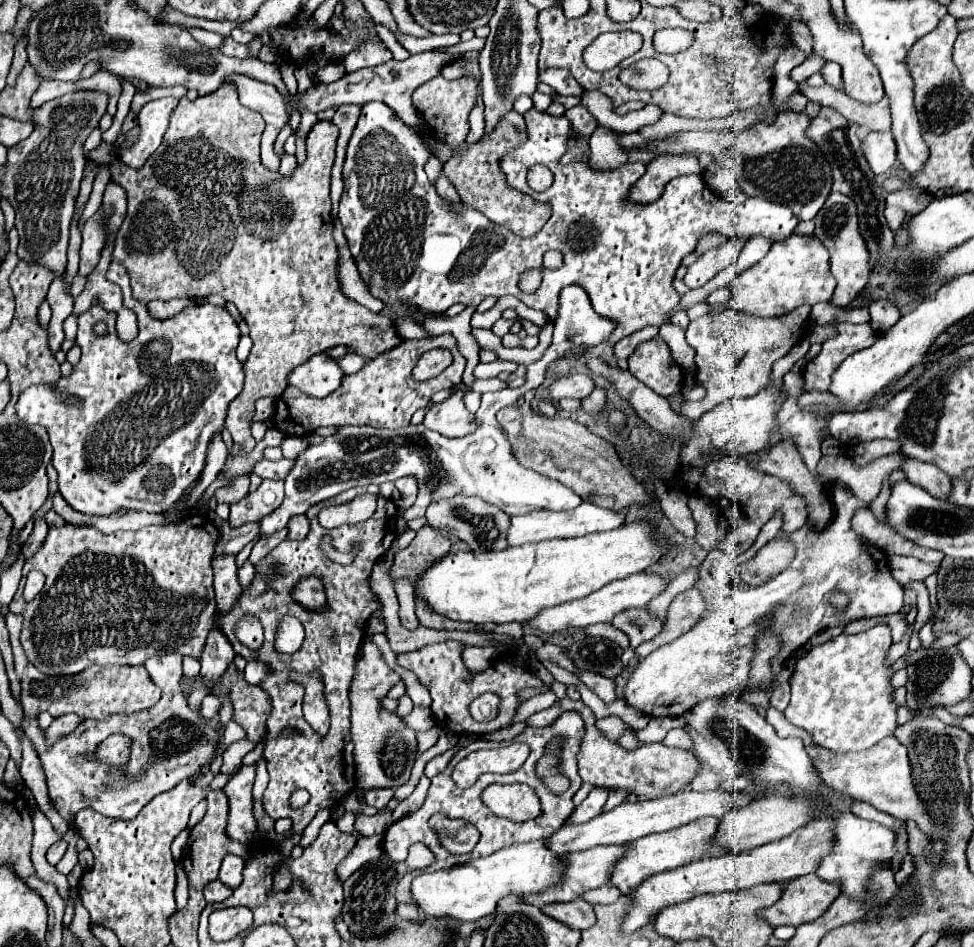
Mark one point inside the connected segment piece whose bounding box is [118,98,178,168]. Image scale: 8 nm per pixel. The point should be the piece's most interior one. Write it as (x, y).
(154, 117)

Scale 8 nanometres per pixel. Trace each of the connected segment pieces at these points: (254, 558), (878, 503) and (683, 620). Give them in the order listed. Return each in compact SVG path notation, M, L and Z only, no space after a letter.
M262 538L260 542L256 542L254 548L252 548L252 554L250 554L248 562L250 562L252 566L258 566L258 564L264 560L264 556L268 556L280 540L284 540L284 538Z
M885 479L882 485L882 489L877 498L871 503L870 510L881 522L885 522L885 506L890 497L891 488L889 480Z
M694 588L680 592L666 612L663 630L652 640L643 642L635 650L635 655L644 658L656 648L676 640L684 634L684 630L690 630L700 620L700 614L704 614L704 600L700 592Z

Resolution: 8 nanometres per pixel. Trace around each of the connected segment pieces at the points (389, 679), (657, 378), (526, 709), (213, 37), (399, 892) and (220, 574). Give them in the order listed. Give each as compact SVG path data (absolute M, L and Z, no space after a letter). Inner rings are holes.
M364 638L358 650L356 674L350 690L352 702L352 742L354 742L354 764L356 764L356 788L376 790L376 788L398 788L410 776L410 766L416 760L416 732L406 728L400 718L384 708L380 708L378 698L398 684L402 678L392 672L380 656L380 650Z
M662 338L640 342L628 358L628 366L632 376L664 398L682 390L684 372L672 358L670 348Z
M548 690L548 692L544 692L544 694L536 694L536 696L532 696L530 700L526 700L526 702L520 706L520 710L516 712L514 722L520 722L520 720L532 716L532 714L538 712L538 710L544 710L544 708L552 706L554 702L556 702L556 694L554 694L552 690Z
M186 28L200 44L208 46L208 48L218 48L220 42L222 42L222 36L216 34L216 32L208 32L208 30L202 30L202 28Z
M410 872L410 874L406 874L406 876L398 882L396 892L394 892L394 896L396 896L396 900L398 900L398 902L414 902L412 892L410 892L410 884L412 884L414 876L416 876L416 874L414 874L414 872Z
M218 558L214 564L214 592L216 592L216 606L218 614L226 614L228 608L234 608L238 602L240 584L236 576L236 562L232 558Z

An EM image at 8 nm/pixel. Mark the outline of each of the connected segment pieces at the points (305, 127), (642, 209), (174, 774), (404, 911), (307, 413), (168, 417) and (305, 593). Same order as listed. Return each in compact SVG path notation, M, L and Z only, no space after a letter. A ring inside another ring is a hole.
M302 109L300 113L300 126L294 130L294 136L302 136L302 138L306 138L306 136L308 136L308 132L310 132L310 128L314 126L318 121L318 118L316 114L309 112L307 109Z
M368 102L368 104L364 104L362 116L360 116L360 120L358 120L358 126L356 126L356 130L354 130L350 142L348 142L348 148L346 148L346 160L344 160L344 170L342 170L342 176L344 176L344 192L342 192L342 200L340 200L338 218L340 218L340 224L342 224L342 228L344 228L344 236L348 238L348 248L350 248L350 252L352 252L352 256L354 256L354 260L356 260L356 264L358 264L358 270L360 270L362 278L366 280L366 284L368 284L372 296L380 298L384 304L392 304L392 302L398 302L398 300L406 300L406 302L410 302L410 304L414 304L414 306L418 306L418 308L424 308L424 310L428 310L428 312L438 312L438 314L442 314L442 312L446 312L446 310L448 310L452 304L456 304L456 302L478 306L478 304L480 304L484 298L488 298L488 296L500 298L500 296L512 294L512 296L520 298L526 306L536 308L536 310L544 310L544 312L548 312L550 318L554 318L556 306L558 306L558 294L560 294L560 290L562 290L564 286L578 284L578 286L582 286L582 288L585 288L590 294L589 297L590 302L592 302L592 308L594 308L598 314L608 316L608 318L612 318L612 320L618 322L618 330L612 334L612 340L610 340L610 342L616 342L616 340L620 340L620 338L624 338L624 336L628 336L628 334L632 334L632 332L636 332L636 330L640 330L640 328L644 328L644 326L650 326L650 324L660 326L660 324L668 322L668 320L664 320L664 314L670 312L672 306L676 306L678 300L680 300L680 296L678 296L676 290L672 288L672 280L674 280L676 268L680 266L680 262L682 262L682 258L684 258L686 254L694 252L694 248L698 246L700 238L704 238L706 234L718 232L718 234L722 234L724 238L736 238L736 236L740 236L742 240L750 240L750 238L756 238L756 236L764 236L764 238L768 238L768 240L774 244L774 242L780 242L780 240L788 238L788 236L792 234L792 230L796 228L796 224L798 224L798 218L792 214L792 210L788 210L788 206L780 206L780 204L770 202L770 200L766 200L766 198L748 198L742 206L734 206L734 204L726 202L724 198L718 198L718 194L714 194L714 192L706 186L706 182L702 180L702 174L688 174L688 176L678 176L678 178L670 180L668 186L664 188L662 196L660 196L656 202L652 202L652 204L630 202L630 200L628 200L630 190L632 190L632 186L636 184L636 180L644 174L646 164L642 164L642 162L636 162L636 164L622 164L620 168L610 170L610 172L596 172L596 170L592 170L592 168L588 166L588 158L586 158L584 162L576 162L576 164L564 166L564 164L560 164L560 158L562 158L562 154L566 152L566 140L572 136L572 128L570 128L568 118L566 118L566 116L558 116L558 118L556 118L556 116L548 116L546 112L538 112L538 110L532 108L532 110L528 110L528 112L524 114L524 120L526 120L526 126L528 126L528 144L524 144L522 148L516 148L516 150L510 152L510 156L508 156L508 184L510 184L514 190L518 190L518 192L530 194L530 196L534 196L536 200L544 200L544 202L550 204L550 208L552 208L550 220L548 220L548 222L544 224L544 228L542 228L536 236L532 236L532 238L520 238L520 236L512 234L510 230L492 224L492 222L490 222L484 214L480 214L478 210L466 208L466 212L458 212L462 206L452 206L452 204L448 204L446 200L442 200L442 198L436 194L436 188L434 188L434 186L428 182L428 178L426 178L424 166L426 166L426 162L432 158L432 150L430 150L430 148L424 144L424 140L418 136L416 128L404 124L404 122L394 114L394 110L388 108L388 106L384 106L382 102ZM534 164L544 164L544 166L548 166L548 168L552 170L552 174L554 174L554 184L550 186L550 190L540 192L540 194L532 192L532 190L528 188L528 184L526 184L526 172L528 172L528 168L534 166ZM552 248L554 248L554 250L560 250L560 252L564 254L564 266L562 266L560 270L548 270L548 268L542 266L542 254L544 254L546 250L552 250ZM528 270L540 270L540 272L542 272L542 284L540 284L540 288L538 288L536 292L532 292L532 294L526 294L526 292L522 292L522 290L518 288L518 282L520 282L522 272L528 272Z
M182 654L154 656L144 662L144 668L162 688L162 698L156 706L140 710L136 714L110 714L104 720L82 720L74 732L56 742L52 748L44 744L44 732L38 728L36 720L24 718L24 732L32 740L40 762L46 772L50 798L62 818L72 822L76 810L84 806L94 808L96 812L110 818L134 818L156 794L170 790L180 780L198 776L202 766L208 766L214 758L218 744L218 730L206 726L204 718L194 714L186 698L180 694L178 680L182 674ZM110 734L128 734L132 736L132 754L126 770L112 770L112 766L100 766L100 762L88 762L88 754L108 738Z
M398 904L396 906L396 916L398 918L406 918L406 920L422 920L422 914L418 914L418 906L416 904Z
M452 334L428 336L420 340L404 340L400 346L392 348L390 352L384 352L376 356L374 360L366 362L362 370L358 370L356 374L346 374L342 378L340 388L328 394L326 398L312 398L302 392L294 396L294 388L286 388L282 396L278 398L274 426L284 430L286 436L302 436L302 434L310 434L318 426L342 426L342 424L366 424L374 428L402 428L410 424L410 418L418 408L426 408L430 404L430 398L434 392L442 388L458 386L464 366L466 366L466 358L458 352L458 342ZM432 348L448 348L454 354L454 362L438 378L416 382L412 376L412 368L418 362L418 358L426 350L432 350ZM280 412L288 412L286 422L280 420L282 418Z
M112 262L108 272L106 272L106 278L114 284L118 284L122 288L122 294L124 294L124 308L130 308L136 316L138 316L138 336L132 340L132 342L122 342L118 336L116 336L116 312L108 312L104 308L90 308L88 312L84 312L80 318L78 318L78 346L82 348L82 358L80 362L74 366L74 372L68 376L68 378L60 378L56 388L58 392L72 392L72 394L78 394L84 404L80 406L66 406L60 402L58 396L54 396L54 390L50 386L30 386L26 388L19 396L17 402L17 415L22 422L26 424L38 424L42 428L46 428L48 432L48 438L50 438L50 444L54 448L54 458L52 458L52 464L58 472L58 486L60 486L60 494L64 496L64 500L78 512L84 512L84 514L112 514L116 512L118 508L128 508L128 510L146 510L146 512L158 512L162 514L164 510L168 510L168 506L172 506L180 496L182 492L200 476L200 472L204 470L204 464L206 464L206 448L208 448L208 442L210 438L220 432L224 428L224 418L226 418L226 408L228 404L240 394L242 386L244 386L244 372L242 372L242 364L238 362L236 358L236 348L238 348L238 340L240 340L240 330L238 330L238 324L236 320L226 312L226 308L220 308L220 306L212 306L212 304L206 304L206 306L188 306L184 308L180 314L176 314L174 318L168 318L168 320L154 320L146 306L138 300L132 298L130 294L130 282L128 282L128 272L124 270L124 266L120 266L118 262ZM98 322L104 322L108 326L108 332L104 336L96 336L94 332L94 324Z
M306 578L306 580L300 580L298 586L294 588L294 596L296 596L296 602L302 602L304 608L310 608L310 610L320 610L324 608L324 592L322 592L322 582L318 578Z

